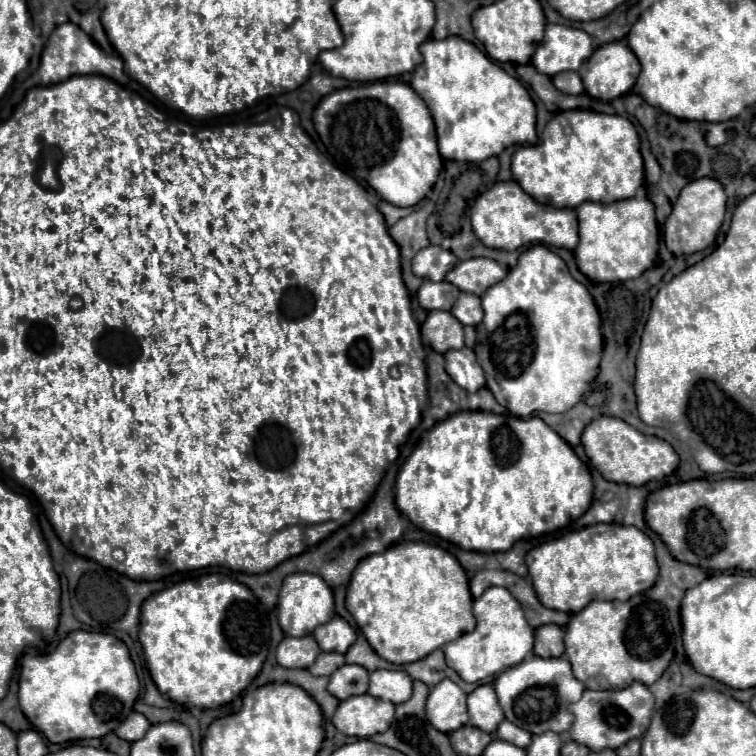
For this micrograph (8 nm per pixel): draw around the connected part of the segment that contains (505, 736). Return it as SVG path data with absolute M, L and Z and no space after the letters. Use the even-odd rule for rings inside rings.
M504 720L504 722L498 726L498 730L496 730L496 738L506 740L506 742L518 746L518 748L526 748L526 746L530 744L532 734L530 734L530 732L524 732L524 728L518 728L516 724Z

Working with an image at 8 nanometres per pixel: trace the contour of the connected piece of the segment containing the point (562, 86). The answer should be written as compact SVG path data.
M560 72L552 78L554 86L564 92L564 94L582 94L584 92L584 86L582 86L582 80L576 72Z

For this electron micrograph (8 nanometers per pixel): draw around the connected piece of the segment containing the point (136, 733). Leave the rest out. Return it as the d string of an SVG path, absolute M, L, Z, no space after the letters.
M132 712L132 714L124 720L124 724L118 726L116 736L122 738L122 740L128 740L128 742L136 742L136 740L140 740L140 738L144 736L144 732L146 732L148 728L150 728L150 722L148 722L142 714Z

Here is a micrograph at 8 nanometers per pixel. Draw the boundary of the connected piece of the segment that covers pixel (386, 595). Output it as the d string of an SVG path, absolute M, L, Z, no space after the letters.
M400 542L382 554L372 554L360 560L348 584L346 608L354 616L374 652L392 664L420 660L446 642L456 640L464 632L472 632L476 626L472 616L472 594L464 568L450 552L424 542Z

